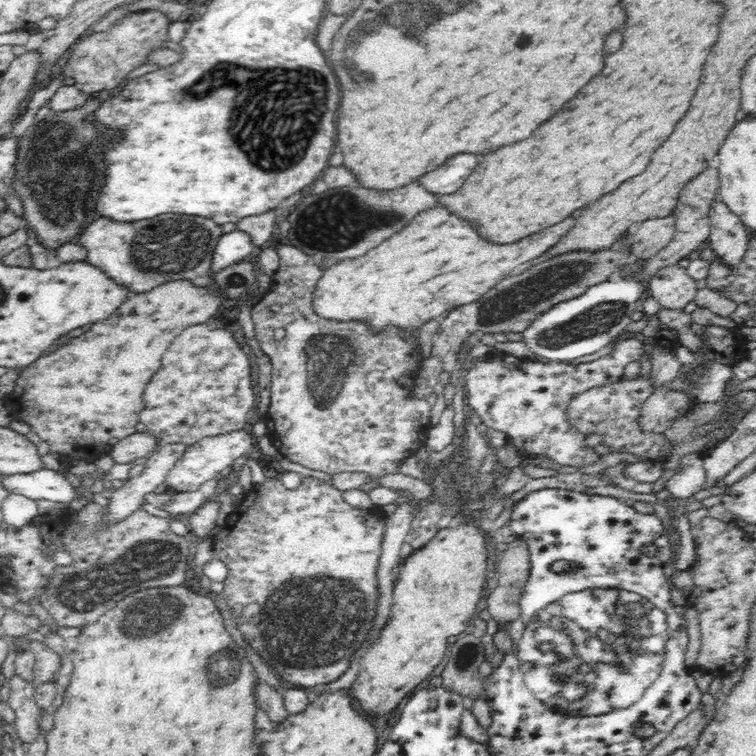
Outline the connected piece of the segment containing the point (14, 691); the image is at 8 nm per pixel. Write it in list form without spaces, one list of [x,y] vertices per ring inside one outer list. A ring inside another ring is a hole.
[[[14,674],[10,679],[10,693],[6,704],[15,712],[14,724],[18,739],[23,743],[32,743],[38,738],[38,715],[41,708],[35,701],[34,687]]]

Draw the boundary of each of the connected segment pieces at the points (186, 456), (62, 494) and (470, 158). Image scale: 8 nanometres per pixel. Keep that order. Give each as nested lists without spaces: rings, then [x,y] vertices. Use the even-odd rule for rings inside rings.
[[[249,428],[232,431],[218,436],[206,437],[190,445],[168,472],[164,482],[174,492],[194,492],[204,482],[219,478],[231,468],[233,462],[244,455],[249,455],[256,448],[256,439]]]
[[[38,470],[30,474],[10,474],[2,477],[2,486],[12,494],[32,500],[51,500],[69,504],[76,498],[76,488],[60,471]]]
[[[460,154],[450,158],[444,166],[440,166],[438,172],[430,172],[428,176],[420,178],[424,188],[434,194],[452,194],[456,192],[466,178],[470,176],[472,168],[476,166],[476,156],[474,154]]]

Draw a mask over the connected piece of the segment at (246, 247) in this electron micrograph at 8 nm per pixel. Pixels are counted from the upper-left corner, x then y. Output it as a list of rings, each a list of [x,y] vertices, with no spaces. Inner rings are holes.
[[[241,230],[225,233],[214,249],[210,272],[217,273],[232,264],[255,258],[260,250],[252,244],[251,236]]]

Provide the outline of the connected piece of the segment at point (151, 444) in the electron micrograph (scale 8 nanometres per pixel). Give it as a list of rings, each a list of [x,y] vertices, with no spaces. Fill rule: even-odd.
[[[134,432],[130,436],[126,436],[119,440],[114,448],[111,448],[111,457],[116,464],[134,463],[137,458],[148,457],[154,452],[160,442],[150,432],[140,433]]]

